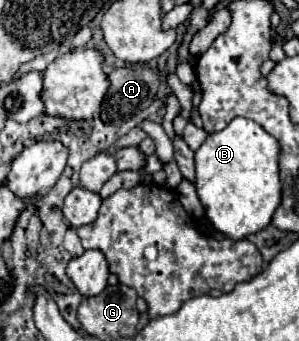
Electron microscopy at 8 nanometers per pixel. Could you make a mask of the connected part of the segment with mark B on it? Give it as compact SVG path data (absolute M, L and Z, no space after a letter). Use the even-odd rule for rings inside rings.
M235 118L221 132L209 134L195 152L195 188L211 224L231 240L243 240L267 228L281 204L279 142L257 122Z

